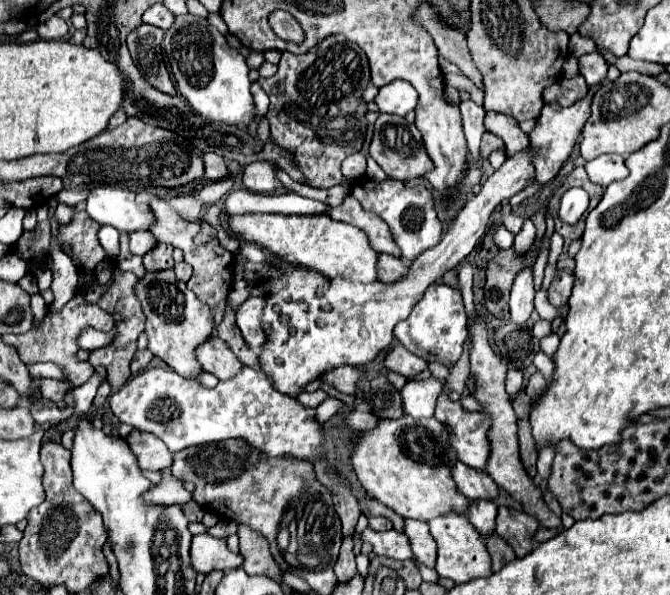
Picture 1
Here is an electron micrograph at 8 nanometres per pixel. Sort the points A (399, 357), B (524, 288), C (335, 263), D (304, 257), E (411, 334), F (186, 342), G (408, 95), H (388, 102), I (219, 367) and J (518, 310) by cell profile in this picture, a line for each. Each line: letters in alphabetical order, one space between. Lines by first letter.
A
B J
C D
E
F
G H
I

